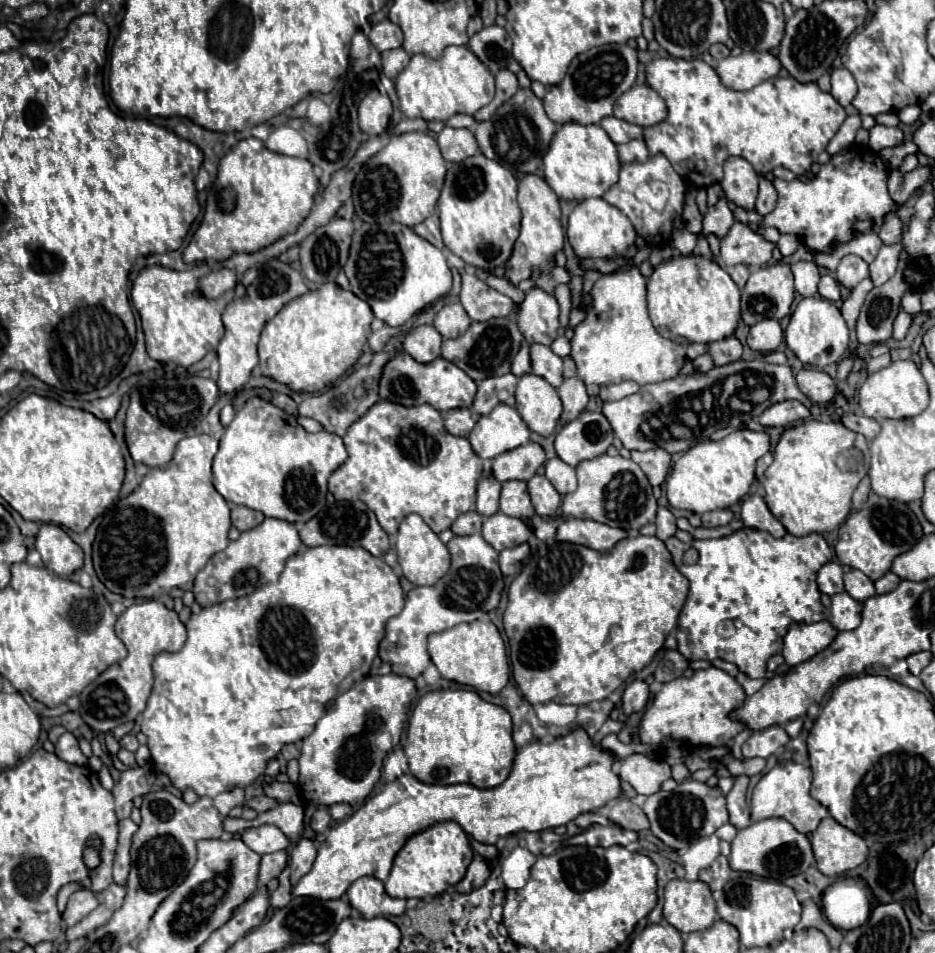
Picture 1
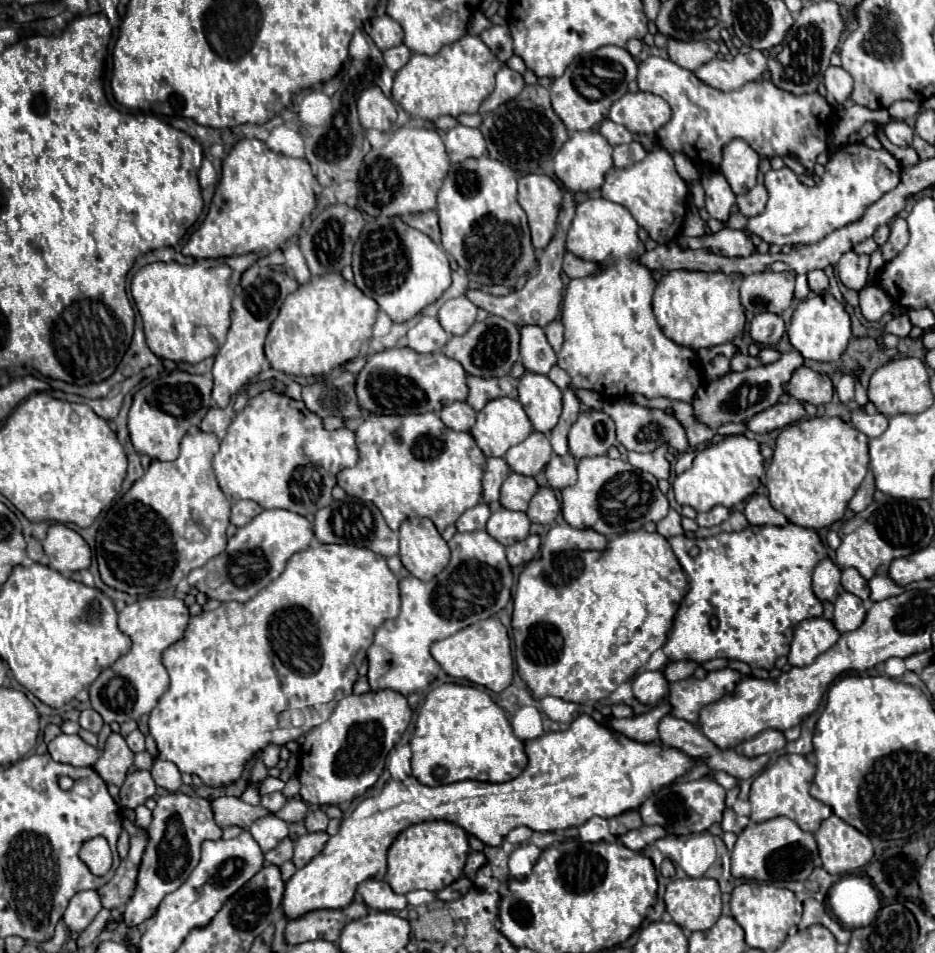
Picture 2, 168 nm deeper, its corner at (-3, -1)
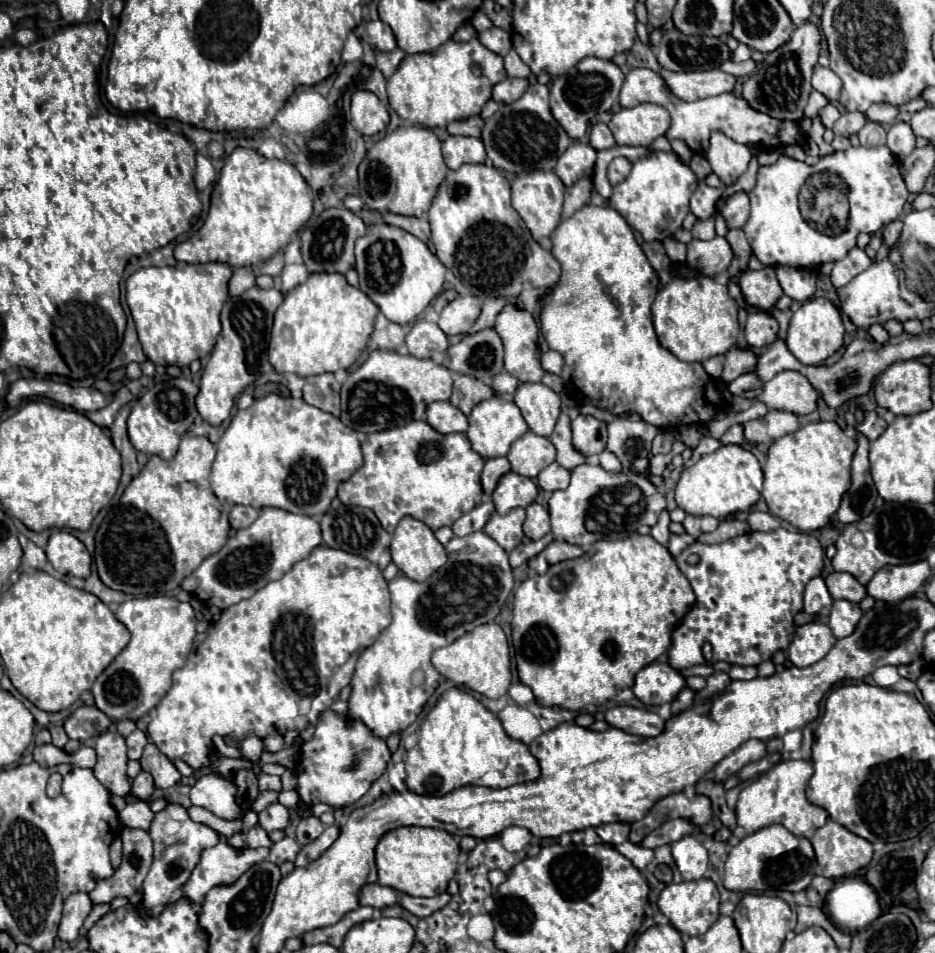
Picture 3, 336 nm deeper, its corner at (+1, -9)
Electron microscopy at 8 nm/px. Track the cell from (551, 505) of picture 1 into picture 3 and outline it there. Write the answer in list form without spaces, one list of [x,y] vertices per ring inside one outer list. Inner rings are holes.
[[[532,503],[526,507],[526,521],[524,521],[524,535],[528,539],[542,539],[546,533],[550,533],[550,515],[548,509]]]

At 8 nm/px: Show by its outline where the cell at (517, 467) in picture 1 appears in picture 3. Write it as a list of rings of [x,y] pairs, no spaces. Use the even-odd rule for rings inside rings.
[[[526,431],[520,439],[512,443],[508,459],[516,473],[534,479],[546,465],[556,461],[556,449],[548,437]]]

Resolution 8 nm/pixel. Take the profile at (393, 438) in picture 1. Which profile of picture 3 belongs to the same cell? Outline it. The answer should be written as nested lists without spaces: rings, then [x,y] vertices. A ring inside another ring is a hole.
[[[412,421],[404,427],[370,433],[368,439],[362,443],[362,453],[364,465],[346,483],[340,483],[338,499],[342,499],[346,507],[360,505],[372,509],[388,533],[396,529],[398,521],[404,515],[412,515],[414,519],[424,521],[432,531],[436,531],[444,525],[452,525],[460,515],[482,503],[484,491],[480,483],[480,473],[484,467],[484,459],[472,449],[464,433],[442,435],[426,421]]]

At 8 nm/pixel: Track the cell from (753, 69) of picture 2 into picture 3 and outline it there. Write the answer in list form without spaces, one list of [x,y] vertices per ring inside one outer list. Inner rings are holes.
[[[688,71],[688,73],[668,73],[664,75],[668,89],[682,101],[696,101],[704,97],[714,97],[734,89],[736,79],[724,71]]]

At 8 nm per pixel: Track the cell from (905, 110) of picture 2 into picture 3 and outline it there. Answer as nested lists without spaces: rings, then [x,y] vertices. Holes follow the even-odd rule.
[[[876,103],[868,109],[866,115],[870,121],[876,121],[876,123],[892,123],[898,115],[898,109],[894,105],[888,105],[888,103]]]

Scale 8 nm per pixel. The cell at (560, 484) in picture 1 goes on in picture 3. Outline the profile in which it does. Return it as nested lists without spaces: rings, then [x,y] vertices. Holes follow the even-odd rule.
[[[550,463],[538,473],[538,483],[544,491],[556,491],[556,489],[566,489],[570,483],[570,471],[564,469],[558,463]]]

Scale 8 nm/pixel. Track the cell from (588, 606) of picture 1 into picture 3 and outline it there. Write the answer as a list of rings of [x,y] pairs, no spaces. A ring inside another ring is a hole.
[[[632,533],[630,537],[618,539],[618,541],[598,541],[582,557],[556,563],[548,569],[546,575],[530,577],[530,579],[522,581],[520,587],[516,589],[516,593],[514,593],[514,619],[512,619],[511,626],[512,643],[514,643],[514,651],[516,651],[516,667],[518,667],[520,681],[534,691],[536,701],[544,707],[558,705],[558,707],[564,707],[564,709],[570,709],[570,711],[578,711],[578,709],[582,709],[584,705],[590,705],[590,703],[592,705],[604,705],[608,699],[616,697],[622,689],[632,687],[634,677],[642,667],[660,659],[668,651],[668,647],[672,643],[672,631],[680,625],[684,615],[690,611],[694,599],[696,599],[694,591],[692,591],[688,579],[678,569],[670,551],[664,545],[660,545],[656,539],[652,539],[650,535]]]

